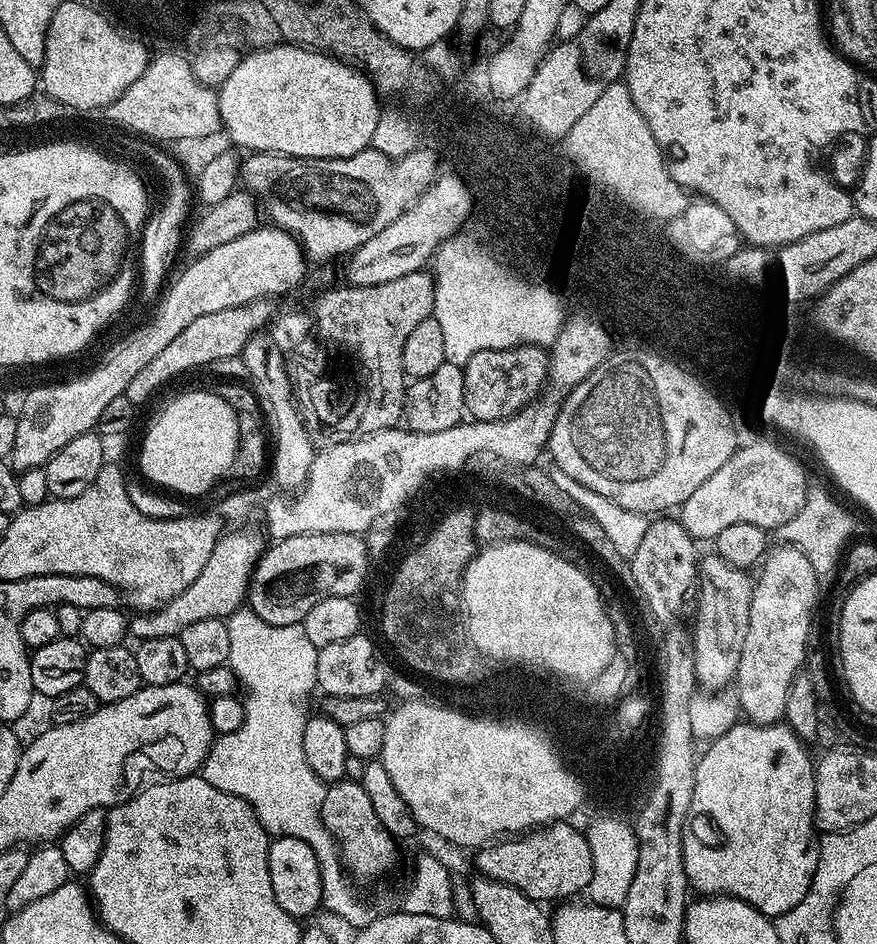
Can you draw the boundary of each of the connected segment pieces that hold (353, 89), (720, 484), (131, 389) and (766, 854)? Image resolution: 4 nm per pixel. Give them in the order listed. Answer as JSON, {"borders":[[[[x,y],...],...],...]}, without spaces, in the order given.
{"borders":[[[[285,42],[271,45],[269,48],[258,48],[241,55],[238,66],[234,66],[230,78],[226,78],[226,82],[220,85],[218,95],[220,98],[220,123],[223,131],[227,133],[231,143],[237,149],[248,148],[244,150],[251,150],[252,152],[279,152],[281,156],[301,156],[307,160],[350,158],[361,152],[363,148],[369,147],[374,138],[374,128],[378,125],[381,102],[375,85],[359,67],[329,55],[327,51],[313,50],[311,47],[300,47],[297,44]]],[[[756,440],[753,444],[737,447],[733,456],[678,509],[678,519],[697,542],[715,541],[726,526],[734,522],[750,522],[766,530],[783,529],[787,520],[802,510],[810,485],[804,468],[784,448],[768,440]]],[[[267,299],[255,300],[230,310],[218,310],[218,314],[202,314],[202,318],[194,318],[194,322],[190,322],[190,326],[186,326],[186,330],[182,330],[182,334],[178,334],[174,342],[170,342],[170,346],[165,346],[143,370],[134,374],[126,393],[130,402],[137,406],[145,405],[144,396],[172,373],[183,377],[191,368],[200,368],[215,360],[228,360],[231,356],[239,357],[250,337],[269,327],[274,309],[268,304],[271,303]]],[[[738,722],[730,730],[726,730],[726,734],[722,734],[718,739],[711,741],[707,745],[708,748],[696,761],[696,776],[694,778],[694,796],[692,802],[692,808],[689,810],[686,817],[686,823],[684,825],[684,869],[688,875],[688,883],[693,889],[696,888],[697,893],[703,894],[705,897],[711,898],[713,896],[735,896],[738,900],[746,900],[748,903],[755,906],[763,916],[769,918],[775,918],[783,914],[783,912],[788,912],[794,906],[798,906],[803,902],[804,899],[808,896],[808,891],[812,885],[812,879],[816,876],[816,867],[820,865],[820,849],[818,847],[818,829],[816,826],[816,799],[814,798],[814,782],[816,781],[816,769],[814,767],[814,756],[811,756],[807,752],[809,750],[806,747],[806,744],[803,740],[800,740],[799,737],[792,732],[792,729],[788,724],[784,722],[777,722],[775,724],[754,724],[751,722]]]]}

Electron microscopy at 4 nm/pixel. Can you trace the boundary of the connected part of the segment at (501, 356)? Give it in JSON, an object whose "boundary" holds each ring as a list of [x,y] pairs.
{"boundary":[[[520,344],[506,350],[482,350],[462,367],[467,415],[472,420],[504,420],[540,395],[550,371],[550,356],[543,347]]]}

